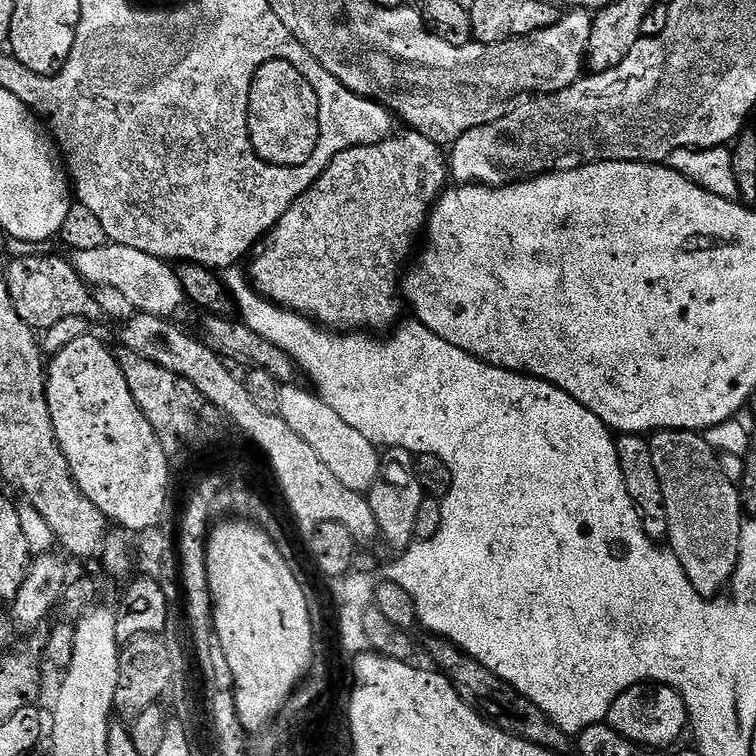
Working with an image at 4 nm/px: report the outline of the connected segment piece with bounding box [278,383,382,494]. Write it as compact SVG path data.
M295 383L281 387L278 415L288 423L290 430L294 430L294 434L298 434L298 438L314 446L314 454L326 462L327 468L338 477L342 486L355 492L368 493L380 479L381 449L372 444L370 438L358 434L358 430L342 422L342 418L338 418L338 414L334 414L334 410L330 410L330 406L326 406L326 402L322 402L315 391L296 387Z

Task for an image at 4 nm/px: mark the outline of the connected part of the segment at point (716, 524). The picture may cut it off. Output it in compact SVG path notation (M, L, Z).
M662 430L651 435L649 444L654 470L657 471L659 486L662 487L662 498L666 498L666 540L670 550L676 555L678 562L682 562L682 570L686 570L690 586L694 586L698 594L716 598L732 583L732 575L740 557L740 539L746 516L742 511L741 489L723 473L717 449L714 450L702 437L697 432Z

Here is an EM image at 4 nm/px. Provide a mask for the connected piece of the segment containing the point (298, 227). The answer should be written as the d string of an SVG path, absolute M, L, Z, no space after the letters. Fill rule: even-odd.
M411 130L404 133L387 136L376 144L357 146L338 154L326 166L324 173L282 214L282 218L276 223L272 231L264 237L262 243L255 249L252 260L252 272L250 271L250 283L265 300L271 300L273 304L280 305L290 312L299 312L301 316L316 321L317 325L328 330L339 330L347 334L357 330L371 330L380 334L391 329L401 319L400 304L402 308L402 269L405 267L404 259L412 252L416 244L416 235L425 231L428 223L428 214L433 204L439 199L450 180L450 168L446 163L446 152L439 144L435 144L430 138Z

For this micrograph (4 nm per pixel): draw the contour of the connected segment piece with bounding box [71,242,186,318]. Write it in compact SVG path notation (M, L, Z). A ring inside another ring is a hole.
M106 243L98 250L82 250L71 257L76 272L89 286L113 288L127 297L136 312L145 312L165 318L175 317L175 312L186 304L184 287L180 284L177 269L169 261L130 250L130 246Z

